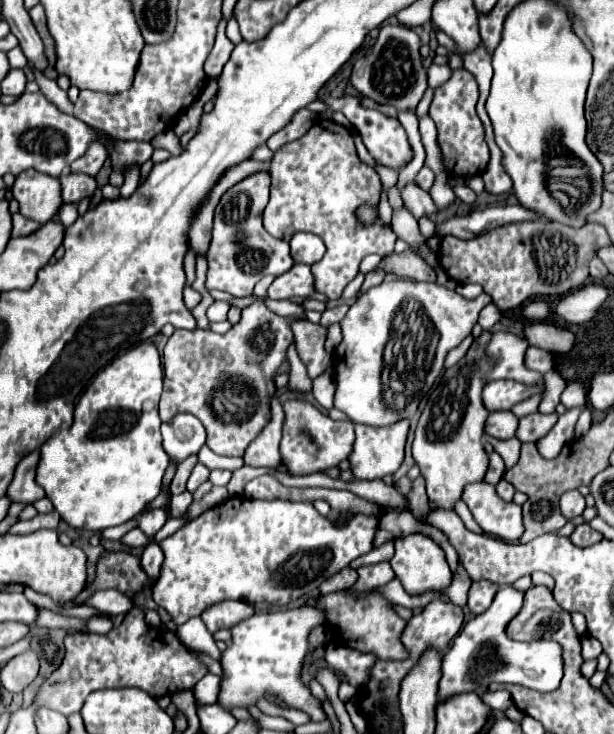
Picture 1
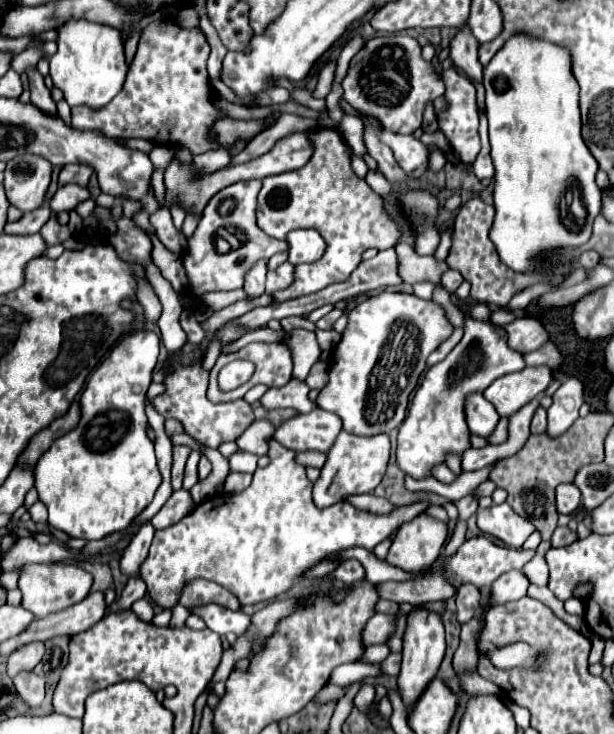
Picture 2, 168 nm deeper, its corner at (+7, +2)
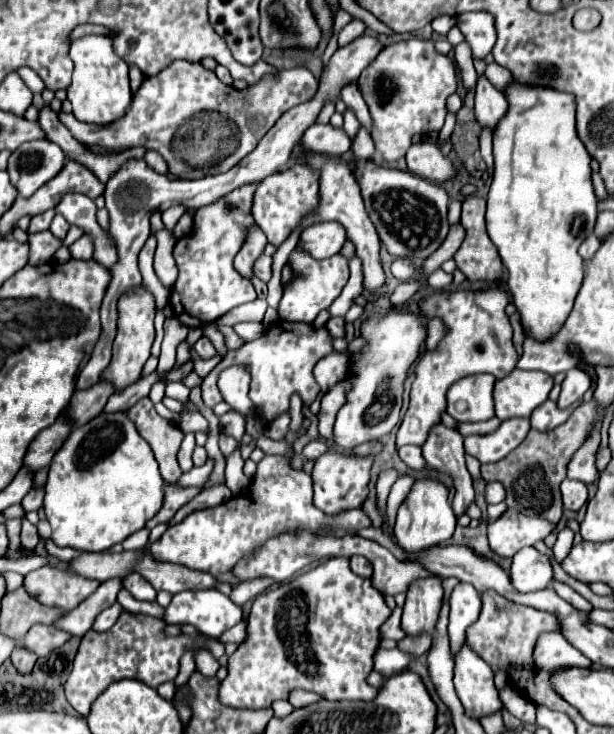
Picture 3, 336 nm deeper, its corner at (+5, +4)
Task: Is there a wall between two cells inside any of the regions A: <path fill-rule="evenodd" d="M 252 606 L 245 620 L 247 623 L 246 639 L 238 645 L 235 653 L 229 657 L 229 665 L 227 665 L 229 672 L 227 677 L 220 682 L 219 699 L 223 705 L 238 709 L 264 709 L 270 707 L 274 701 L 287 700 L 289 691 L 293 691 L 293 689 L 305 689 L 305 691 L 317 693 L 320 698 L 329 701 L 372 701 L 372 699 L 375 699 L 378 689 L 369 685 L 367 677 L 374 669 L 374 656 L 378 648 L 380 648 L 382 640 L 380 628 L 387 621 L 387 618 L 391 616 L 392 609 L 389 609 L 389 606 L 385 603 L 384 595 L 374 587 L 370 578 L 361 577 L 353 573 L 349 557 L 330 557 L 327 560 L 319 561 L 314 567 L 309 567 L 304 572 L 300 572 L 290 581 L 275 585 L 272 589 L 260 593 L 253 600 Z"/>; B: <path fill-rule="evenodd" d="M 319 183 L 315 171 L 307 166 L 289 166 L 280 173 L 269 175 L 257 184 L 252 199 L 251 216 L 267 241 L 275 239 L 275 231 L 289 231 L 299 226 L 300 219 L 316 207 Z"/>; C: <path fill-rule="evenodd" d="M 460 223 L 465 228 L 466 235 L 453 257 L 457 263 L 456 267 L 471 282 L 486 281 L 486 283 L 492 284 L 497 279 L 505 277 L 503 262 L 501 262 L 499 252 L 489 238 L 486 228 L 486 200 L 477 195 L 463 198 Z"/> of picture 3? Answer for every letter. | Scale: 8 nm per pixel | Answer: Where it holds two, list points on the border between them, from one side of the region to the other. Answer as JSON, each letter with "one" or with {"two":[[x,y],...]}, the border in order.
{"A":"one","B":"one","C":"one"}

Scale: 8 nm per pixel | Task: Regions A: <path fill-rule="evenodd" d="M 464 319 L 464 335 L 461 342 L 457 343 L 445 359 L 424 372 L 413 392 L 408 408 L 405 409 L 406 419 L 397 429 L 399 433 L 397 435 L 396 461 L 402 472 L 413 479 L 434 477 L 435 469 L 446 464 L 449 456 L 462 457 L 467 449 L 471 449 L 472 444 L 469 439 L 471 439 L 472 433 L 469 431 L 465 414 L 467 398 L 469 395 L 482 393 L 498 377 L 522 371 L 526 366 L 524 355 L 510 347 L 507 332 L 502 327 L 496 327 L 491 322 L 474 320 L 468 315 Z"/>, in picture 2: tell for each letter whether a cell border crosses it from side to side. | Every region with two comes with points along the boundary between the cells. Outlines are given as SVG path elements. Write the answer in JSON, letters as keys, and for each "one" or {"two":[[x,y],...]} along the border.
{"A":"one"}

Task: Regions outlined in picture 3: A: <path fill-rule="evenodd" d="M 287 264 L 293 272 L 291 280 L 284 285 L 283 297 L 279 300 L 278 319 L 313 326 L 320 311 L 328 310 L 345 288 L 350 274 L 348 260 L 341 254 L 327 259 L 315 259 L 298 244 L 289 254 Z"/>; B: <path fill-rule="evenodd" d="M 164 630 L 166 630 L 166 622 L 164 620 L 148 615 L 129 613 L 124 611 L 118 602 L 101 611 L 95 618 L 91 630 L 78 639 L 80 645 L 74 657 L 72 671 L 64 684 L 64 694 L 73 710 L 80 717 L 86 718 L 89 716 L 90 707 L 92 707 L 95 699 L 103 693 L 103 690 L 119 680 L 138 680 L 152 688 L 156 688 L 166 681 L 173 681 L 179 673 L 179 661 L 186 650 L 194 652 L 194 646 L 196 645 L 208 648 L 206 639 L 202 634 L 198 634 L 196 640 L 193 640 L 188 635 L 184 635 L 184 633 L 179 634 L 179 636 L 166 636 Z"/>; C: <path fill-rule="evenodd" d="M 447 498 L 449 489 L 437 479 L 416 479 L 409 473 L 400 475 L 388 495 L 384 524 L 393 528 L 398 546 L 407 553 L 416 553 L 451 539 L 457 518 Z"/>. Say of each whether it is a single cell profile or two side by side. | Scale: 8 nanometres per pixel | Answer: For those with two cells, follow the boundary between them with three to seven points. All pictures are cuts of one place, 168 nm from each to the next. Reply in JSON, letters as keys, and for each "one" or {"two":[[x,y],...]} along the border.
{"A":"one","B":{"two":[[124,611],[107,630],[102,632],[91,630]]},"C":{"two":[[416,480],[411,484],[406,496],[398,504],[395,511],[393,528]]}}

